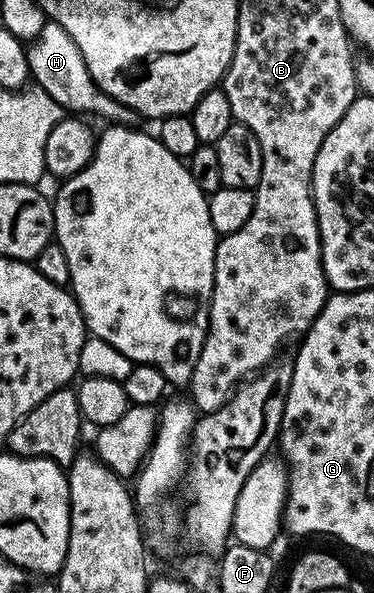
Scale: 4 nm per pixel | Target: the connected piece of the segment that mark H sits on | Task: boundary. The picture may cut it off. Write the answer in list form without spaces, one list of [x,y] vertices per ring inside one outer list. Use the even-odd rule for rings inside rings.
[[[47,20],[40,35],[26,47],[31,80],[37,88],[48,92],[65,112],[72,115],[96,115],[106,119],[108,123],[133,126],[138,119],[136,113],[124,107],[118,100],[112,99],[92,79],[91,73],[84,63],[80,49],[76,47],[72,37],[52,20]]]

